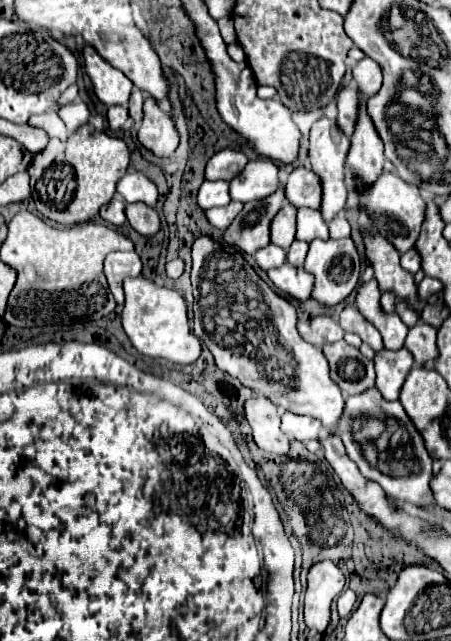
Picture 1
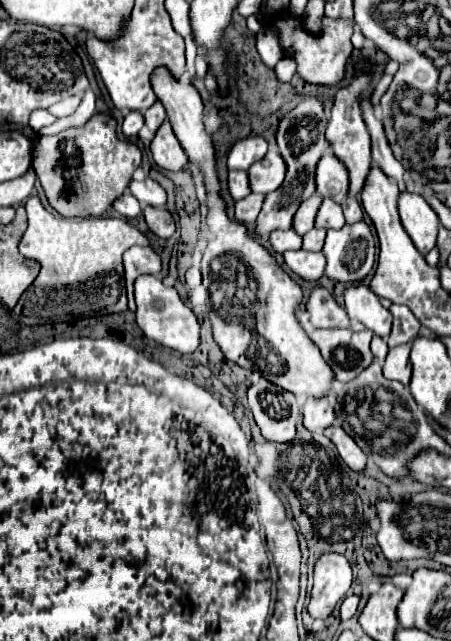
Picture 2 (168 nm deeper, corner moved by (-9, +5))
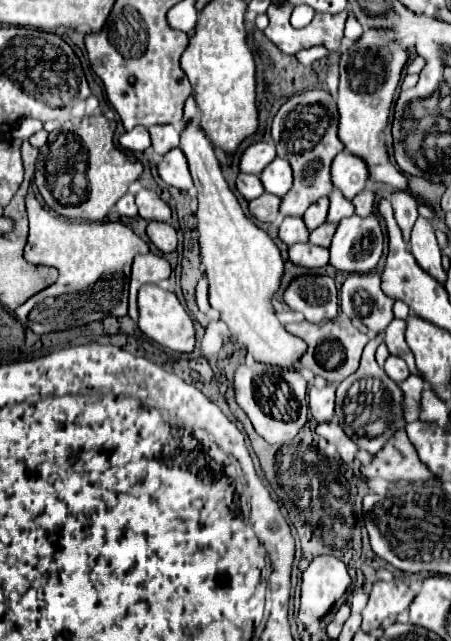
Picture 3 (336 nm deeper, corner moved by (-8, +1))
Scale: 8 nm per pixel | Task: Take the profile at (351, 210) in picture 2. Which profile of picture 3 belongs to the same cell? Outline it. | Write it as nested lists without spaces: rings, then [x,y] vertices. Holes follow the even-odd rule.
[[[371,190],[359,192],[351,202],[355,204],[355,214],[357,216],[369,216],[369,214],[375,212],[375,194]]]

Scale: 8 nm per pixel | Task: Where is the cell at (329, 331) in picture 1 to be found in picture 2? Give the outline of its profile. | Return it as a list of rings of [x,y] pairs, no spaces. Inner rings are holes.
[[[322,286],[312,288],[306,310],[310,312],[310,322],[314,328],[350,328],[346,310],[338,306],[334,296]]]

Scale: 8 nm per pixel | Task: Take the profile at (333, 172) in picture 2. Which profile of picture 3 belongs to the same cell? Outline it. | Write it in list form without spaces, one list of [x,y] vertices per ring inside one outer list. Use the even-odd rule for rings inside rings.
[[[339,152],[331,164],[331,182],[333,188],[339,188],[347,200],[353,200],[367,184],[369,172],[367,166],[361,158],[349,154],[349,152]]]

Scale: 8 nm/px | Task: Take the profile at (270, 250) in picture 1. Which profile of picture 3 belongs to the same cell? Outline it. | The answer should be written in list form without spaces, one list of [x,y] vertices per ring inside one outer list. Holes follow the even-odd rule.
[[[287,216],[283,218],[281,226],[279,226],[279,240],[287,246],[291,244],[299,244],[299,242],[307,242],[309,238],[309,230],[303,224],[303,218],[293,218]]]

